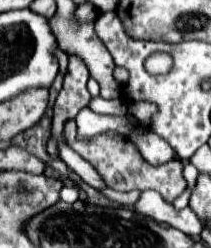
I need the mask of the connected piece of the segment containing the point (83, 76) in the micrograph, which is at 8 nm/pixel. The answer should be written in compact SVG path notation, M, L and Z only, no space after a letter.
M69 55L69 67L63 79L63 89L59 91L53 107L53 133L47 145L47 151L51 155L57 155L57 138L63 132L65 122L73 117L71 113L79 113L91 99L87 91L87 79L89 71L83 59L77 55Z

